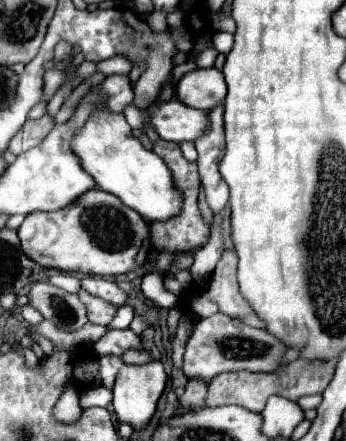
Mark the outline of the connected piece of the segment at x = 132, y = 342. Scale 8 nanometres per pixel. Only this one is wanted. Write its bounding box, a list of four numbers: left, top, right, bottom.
[93,330,145,358]

